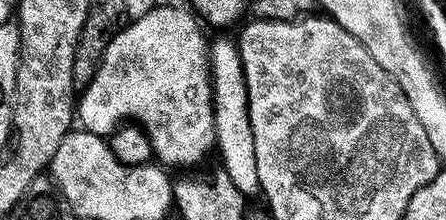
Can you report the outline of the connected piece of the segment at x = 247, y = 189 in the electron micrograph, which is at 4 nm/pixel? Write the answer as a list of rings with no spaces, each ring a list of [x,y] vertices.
[[[231,38],[217,39],[208,44],[209,49],[209,73],[213,80],[213,128],[215,129],[216,154],[221,154],[220,166],[231,177],[235,189],[239,189],[246,197],[261,195],[261,182],[259,173],[255,169],[255,137],[251,137],[251,121],[249,120],[249,102],[247,101],[247,85],[245,84],[245,74],[241,64],[241,54],[236,42]]]

